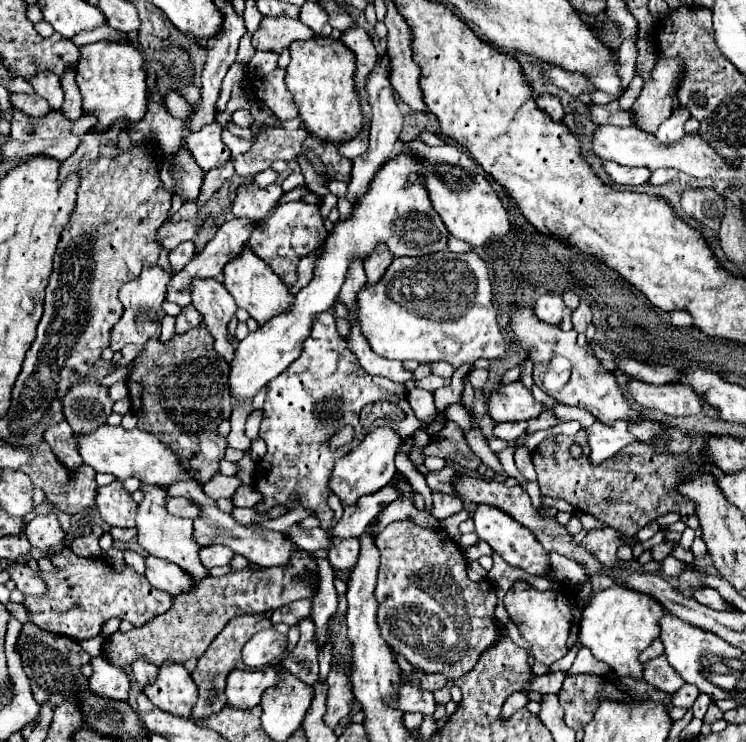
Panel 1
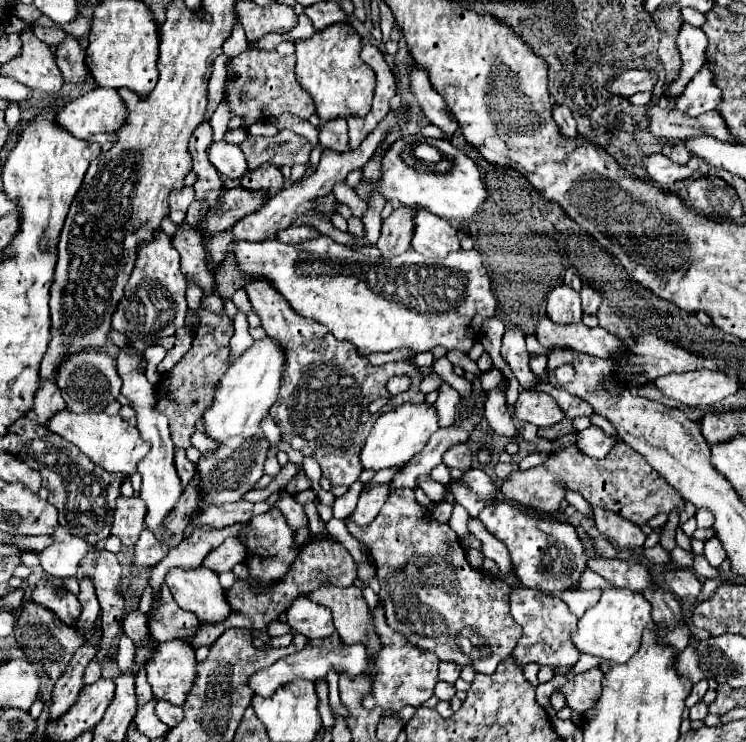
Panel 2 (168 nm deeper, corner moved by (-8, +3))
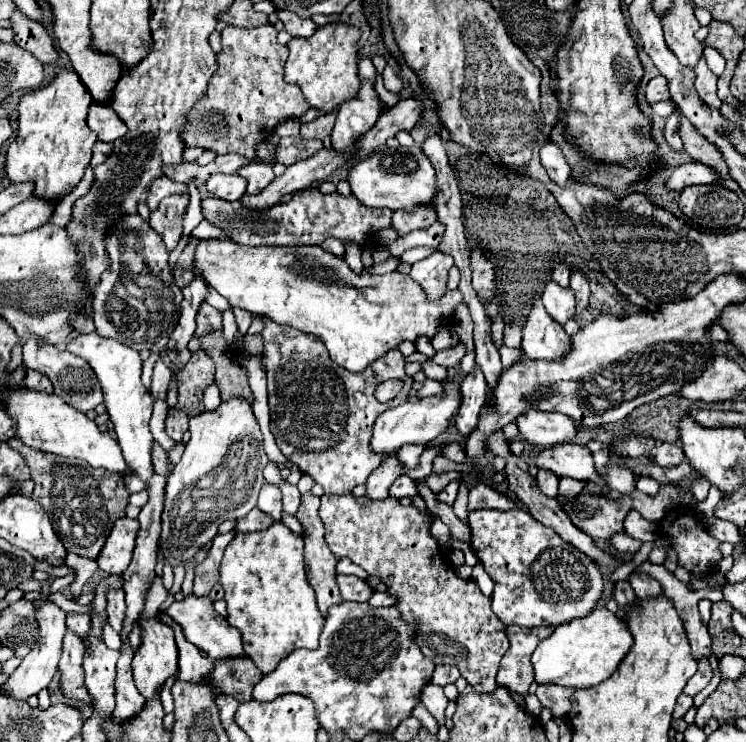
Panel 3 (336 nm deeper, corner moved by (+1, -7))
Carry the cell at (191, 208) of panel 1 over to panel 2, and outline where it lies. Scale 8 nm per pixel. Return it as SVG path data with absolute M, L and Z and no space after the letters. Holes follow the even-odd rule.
M184 187L180 193L170 193L170 219L176 225L182 225L186 219L188 205L194 201L194 187Z

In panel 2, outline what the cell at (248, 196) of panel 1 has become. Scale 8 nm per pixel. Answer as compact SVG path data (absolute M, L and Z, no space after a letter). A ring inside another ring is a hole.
M262 165L256 171L248 171L242 177L244 189L260 189L274 197L278 191L284 189L284 177L276 165Z

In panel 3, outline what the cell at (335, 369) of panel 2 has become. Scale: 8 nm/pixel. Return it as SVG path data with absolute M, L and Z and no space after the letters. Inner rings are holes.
M263 319L265 329L261 333L265 341L265 353L263 353L263 363L267 369L267 393L269 393L269 411L271 411L271 431L277 439L277 445L281 453L291 459L303 473L315 479L325 493L333 495L349 495L355 485L361 485L367 481L367 477L381 465L383 459L371 453L371 427L375 419L387 411L393 405L401 405L407 401L407 395L411 391L413 379L405 375L403 365L403 353L399 349L387 351L387 355L375 359L367 371L355 375L351 371L343 371L337 363L331 361L327 355L327 349L319 339L307 333L299 333L297 329L283 327L273 323L271 319ZM387 379L401 379L403 389L401 393L393 399L393 405L381 405L375 399L375 389L379 383Z

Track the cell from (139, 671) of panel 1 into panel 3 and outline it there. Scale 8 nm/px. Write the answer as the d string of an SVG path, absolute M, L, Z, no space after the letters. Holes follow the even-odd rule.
M111 589L107 593L107 617L109 617L109 625L119 633L121 621L125 617L125 593L123 593L123 589Z

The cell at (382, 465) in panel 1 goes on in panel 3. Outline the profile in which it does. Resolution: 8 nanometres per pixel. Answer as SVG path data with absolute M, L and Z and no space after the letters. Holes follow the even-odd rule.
M457 377L443 381L443 393L431 395L427 399L419 399L417 403L403 403L399 407L391 407L385 413L381 413L373 425L373 439L371 447L375 453L383 457L391 457L397 453L397 449L405 443L413 445L431 445L435 437L447 431L451 417L457 413L461 405L461 391Z

